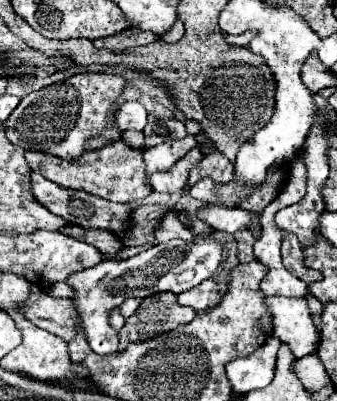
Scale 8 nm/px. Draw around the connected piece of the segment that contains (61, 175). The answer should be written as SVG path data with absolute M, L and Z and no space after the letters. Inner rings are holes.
M122 140L110 146L104 146L100 150L84 152L78 162L66 162L58 160L56 156L44 154L44 152L26 152L26 162L34 172L40 172L44 178L74 190L84 190L88 194L94 194L98 198L112 200L112 202L134 202L146 198L152 190L144 184L144 160L142 150L126 146Z

